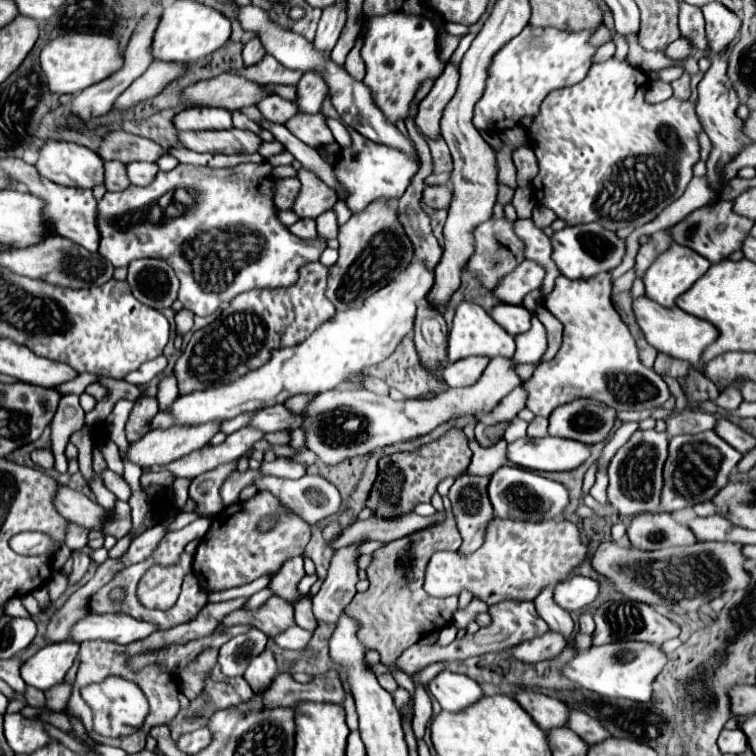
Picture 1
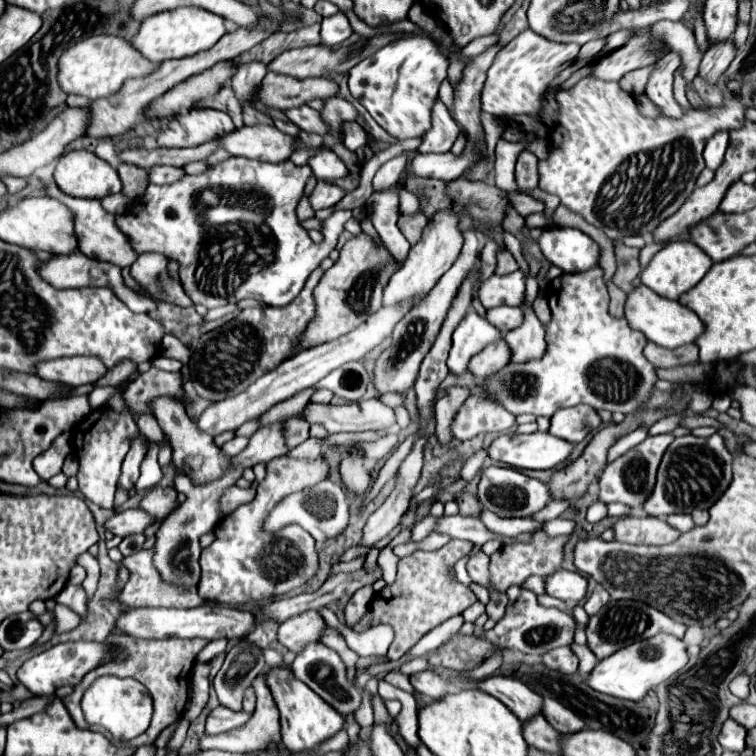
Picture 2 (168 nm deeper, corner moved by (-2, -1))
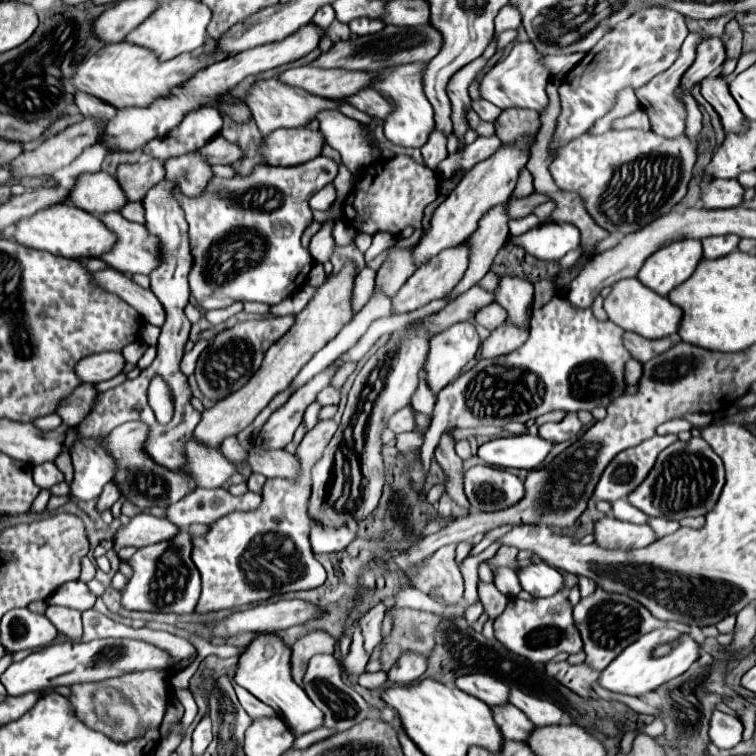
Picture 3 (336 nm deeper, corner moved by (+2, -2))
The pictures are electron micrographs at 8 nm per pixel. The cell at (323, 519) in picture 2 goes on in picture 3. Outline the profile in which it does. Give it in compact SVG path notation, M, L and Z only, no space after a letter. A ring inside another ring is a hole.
M318 524L312 526L310 532L310 544L314 554L330 554L330 552L340 552L344 550L356 534L348 528L320 528Z

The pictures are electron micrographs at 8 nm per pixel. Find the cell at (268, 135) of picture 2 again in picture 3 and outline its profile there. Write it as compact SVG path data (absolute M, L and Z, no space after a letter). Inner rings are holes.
M280 128L264 138L262 154L272 166L298 166L320 156L326 138L320 130Z

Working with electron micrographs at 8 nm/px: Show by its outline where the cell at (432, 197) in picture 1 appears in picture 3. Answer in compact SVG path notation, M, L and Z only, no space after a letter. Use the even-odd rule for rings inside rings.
M534 192L532 196L528 196L528 198L524 198L524 200L512 198L512 200L510 200L510 206L508 206L508 214L510 214L510 218L524 218L524 216L532 214L536 206L540 206L540 204L544 204L544 202L548 202L548 200L550 200L550 196L538 194L538 192Z

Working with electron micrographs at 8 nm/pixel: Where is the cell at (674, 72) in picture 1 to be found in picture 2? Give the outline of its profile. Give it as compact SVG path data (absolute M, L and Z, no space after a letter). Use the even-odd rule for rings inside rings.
M650 65L650 67L644 67L644 69L636 69L636 71L628 73L620 81L620 85L624 87L624 91L628 91L632 95L640 95L646 89L646 83L648 83L648 79L650 79L654 69L656 69L656 65Z

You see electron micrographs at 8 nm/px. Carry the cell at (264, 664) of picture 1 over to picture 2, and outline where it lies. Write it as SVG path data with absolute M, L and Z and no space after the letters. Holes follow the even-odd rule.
M262 671L254 683L252 683L254 691L256 691L256 711L252 715L252 719L242 725L242 727L236 727L232 731L226 731L226 733L218 733L218 735L206 735L202 733L200 737L200 749L206 751L206 749L220 749L220 751L230 751L230 753L248 753L248 751L260 751L264 747L268 747L268 743L276 741L280 743L280 723L278 723L278 707L272 699L272 693L266 685L266 671Z

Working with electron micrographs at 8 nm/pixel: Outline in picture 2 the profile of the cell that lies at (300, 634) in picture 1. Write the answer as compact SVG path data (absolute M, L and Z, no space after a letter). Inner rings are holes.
M306 643L302 647L302 651L296 655L296 659L292 661L292 673L296 679L300 679L302 683L306 683L314 693L318 693L326 703L330 703L336 711L340 711L342 715L348 715L352 711L358 709L362 695L360 689L352 687L346 679L346 665L342 663L342 659L338 657L336 651L328 649L322 643Z

